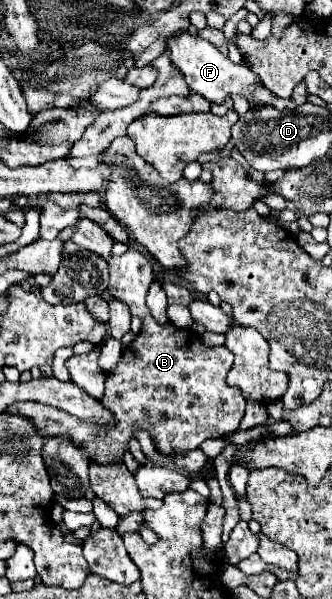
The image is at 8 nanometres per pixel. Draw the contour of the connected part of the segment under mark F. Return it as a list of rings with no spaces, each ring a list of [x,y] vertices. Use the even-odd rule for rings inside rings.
[[[186,29],[180,31],[176,37],[168,39],[168,49],[174,67],[178,67],[186,75],[186,83],[194,93],[200,93],[212,103],[224,103],[226,97],[242,95],[248,99],[250,105],[270,105],[276,95],[260,83],[256,73],[252,73],[246,65],[232,63],[228,57],[224,57],[212,43],[200,39],[198,35],[190,35]]]

